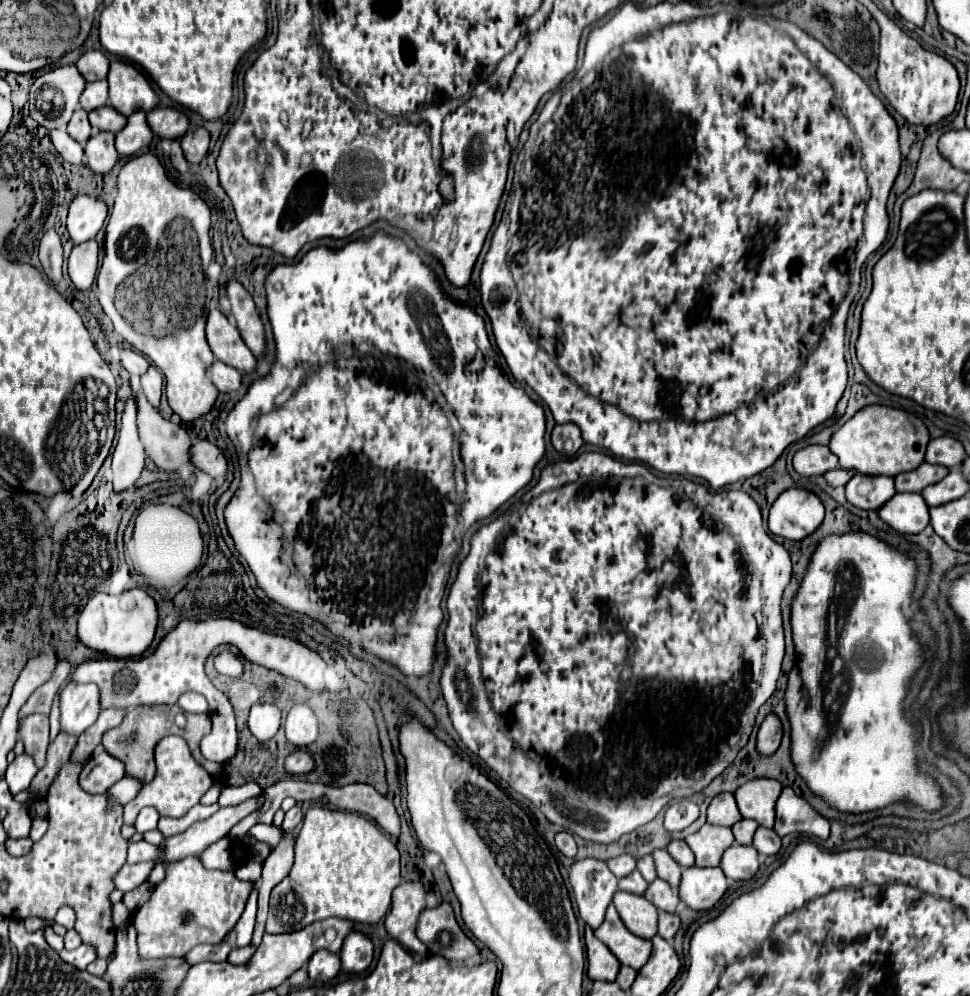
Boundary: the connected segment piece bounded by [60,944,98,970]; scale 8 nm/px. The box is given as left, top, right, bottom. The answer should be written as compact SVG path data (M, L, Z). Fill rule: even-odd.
M82 944L82 946L76 948L74 952L66 952L66 950L62 950L62 952L60 952L60 958L62 958L64 962L76 966L78 970L86 970L86 966L88 966L90 962L94 962L94 960L98 958L98 954L96 954L94 946L86 946L86 944Z

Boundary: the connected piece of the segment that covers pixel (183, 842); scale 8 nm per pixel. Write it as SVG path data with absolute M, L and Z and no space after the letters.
M260 796L260 798L250 798L238 806L232 806L232 808L220 808L208 820L196 822L186 832L166 838L164 840L166 860L164 862L176 862L186 856L200 856L200 852L206 846L228 836L232 826L238 824L242 818L246 818L252 810L256 810L256 804L262 804L262 802L264 802L264 798Z

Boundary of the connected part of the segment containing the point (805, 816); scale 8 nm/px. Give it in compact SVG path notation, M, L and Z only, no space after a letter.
M784 786L780 798L776 800L774 832L778 836L786 836L790 832L804 832L826 840L830 834L830 820L816 812L790 786Z

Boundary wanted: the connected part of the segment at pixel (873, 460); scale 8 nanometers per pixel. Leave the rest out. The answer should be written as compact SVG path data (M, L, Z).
M870 404L856 412L844 426L840 426L830 438L830 450L838 456L840 468L854 470L868 476L896 476L918 468L924 462L924 452L928 446L930 434L920 418L908 414L900 408Z

